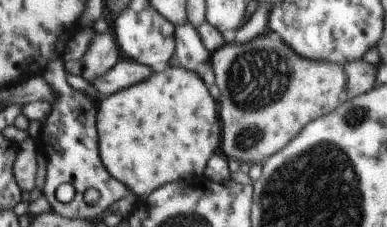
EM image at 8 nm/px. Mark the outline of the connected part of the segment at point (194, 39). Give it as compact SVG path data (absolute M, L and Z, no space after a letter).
M188 22L176 27L174 58L180 67L194 72L200 64L210 61L211 52L204 46L199 32Z

